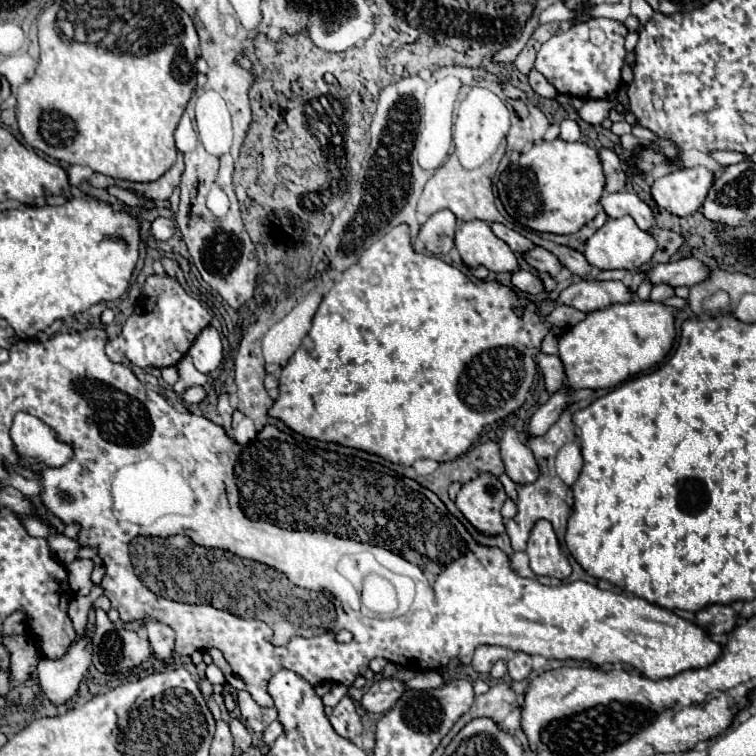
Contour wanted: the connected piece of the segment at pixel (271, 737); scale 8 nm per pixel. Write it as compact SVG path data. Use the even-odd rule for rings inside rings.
M273 721L273 723L261 733L261 739L263 739L265 745L273 745L275 739L277 739L281 733L283 733L283 725L281 725L279 721Z

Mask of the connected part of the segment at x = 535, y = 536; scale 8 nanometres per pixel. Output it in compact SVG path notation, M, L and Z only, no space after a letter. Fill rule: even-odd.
M545 519L535 523L525 553L529 555L529 567L535 575L547 575L555 579L567 579L571 575L569 559L561 551L551 523Z

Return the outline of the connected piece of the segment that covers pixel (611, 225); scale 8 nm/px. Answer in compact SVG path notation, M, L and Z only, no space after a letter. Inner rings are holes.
M621 217L621 219L607 219L607 223L597 229L585 245L585 257L591 265L599 269L627 269L627 271L637 271L645 263L651 261L653 253L657 249L657 241L643 229L637 227L637 223L631 217Z

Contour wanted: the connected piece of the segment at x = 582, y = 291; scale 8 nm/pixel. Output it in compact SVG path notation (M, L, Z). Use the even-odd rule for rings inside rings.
M579 281L561 291L559 301L579 311L591 313L613 303L629 303L631 291L623 281Z

